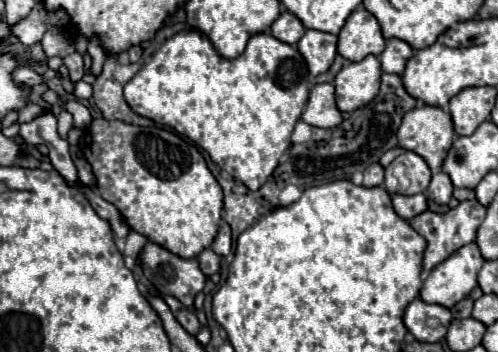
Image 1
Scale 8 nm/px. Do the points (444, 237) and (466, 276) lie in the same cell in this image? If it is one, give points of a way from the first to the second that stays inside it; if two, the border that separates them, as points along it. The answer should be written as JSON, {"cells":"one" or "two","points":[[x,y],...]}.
{"cells":"two","points":[[426,273],[432,270],[434,266],[440,264],[440,262],[443,262],[452,252],[458,250],[460,246],[476,241]]}

